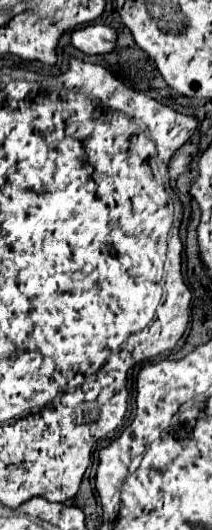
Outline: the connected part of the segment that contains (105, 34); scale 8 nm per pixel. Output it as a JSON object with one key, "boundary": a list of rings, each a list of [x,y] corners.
{"boundary":[[[87,25],[71,33],[71,43],[87,55],[103,55],[115,51],[117,31],[107,25]]]}

